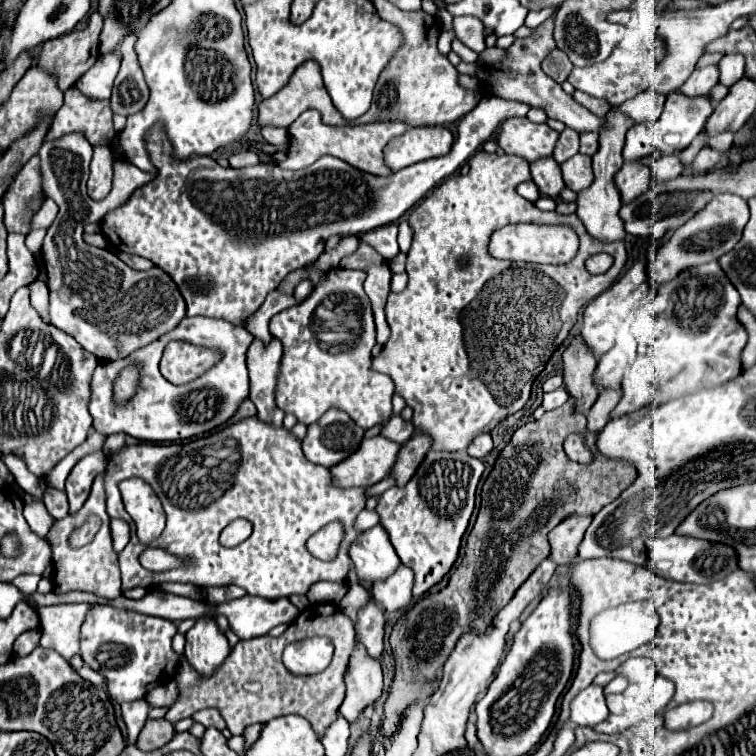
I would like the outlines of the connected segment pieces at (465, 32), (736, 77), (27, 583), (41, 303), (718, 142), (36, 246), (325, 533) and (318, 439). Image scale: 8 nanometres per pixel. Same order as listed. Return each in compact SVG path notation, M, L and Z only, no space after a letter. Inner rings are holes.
M457 16L453 20L453 28L455 28L455 36L469 46L475 52L483 52L485 46L485 36L483 36L483 22L477 20L475 16Z
M741 54L723 56L717 66L719 66L719 84L731 88L735 82L739 82L743 78L745 58Z
M23 574L21 576L17 576L15 580L13 580L13 584L21 590L21 594L23 596L27 596L27 598L31 598L33 594L36 592L37 585L42 577L34 574Z
M33 282L31 286L31 304L39 312L39 316L49 322L49 290L45 288L43 282Z
M717 134L709 140L709 146L713 146L715 150L729 150L733 144L733 134Z
M39 229L39 230L35 230L34 232L30 232L27 235L27 247L32 248L32 252L40 251L45 234L46 234L46 230L44 229Z
M333 522L333 524L327 524L325 528L321 528L319 532L315 532L307 540L307 548L313 556L317 556L321 560L331 560L333 556L337 556L337 548L339 548L341 540L343 540L343 526Z
M329 408L315 424L307 428L303 440L303 454L309 462L331 468L339 464L363 440L363 428L357 428L347 412L339 408Z

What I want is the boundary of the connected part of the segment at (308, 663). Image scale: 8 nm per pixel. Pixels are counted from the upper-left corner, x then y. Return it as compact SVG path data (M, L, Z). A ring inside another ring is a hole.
M313 636L293 642L283 652L283 664L291 674L311 676L323 672L333 656L333 642L327 636Z

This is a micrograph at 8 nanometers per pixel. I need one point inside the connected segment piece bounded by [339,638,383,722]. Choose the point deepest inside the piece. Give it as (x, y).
(364, 681)

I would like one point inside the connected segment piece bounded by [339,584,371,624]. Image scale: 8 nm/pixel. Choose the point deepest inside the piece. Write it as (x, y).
(357, 596)

